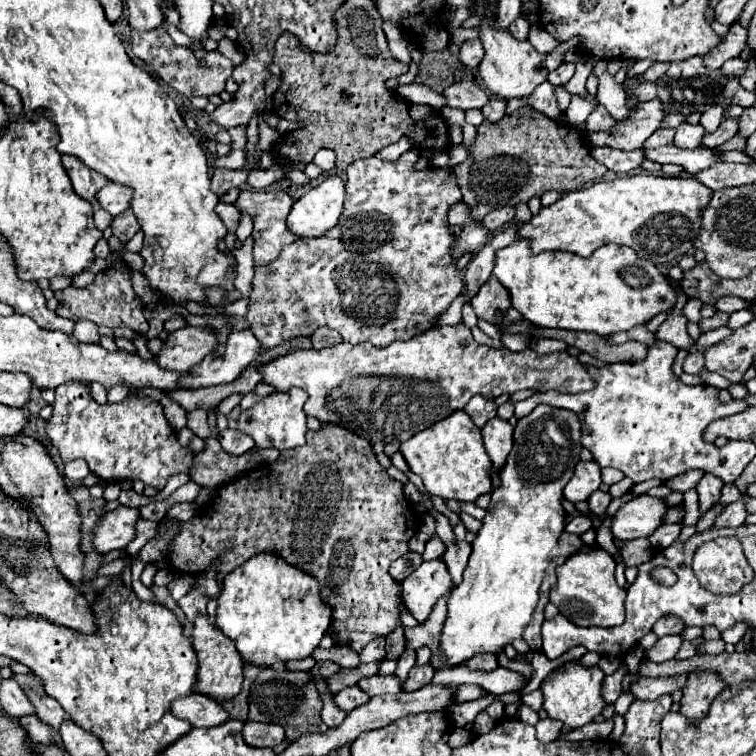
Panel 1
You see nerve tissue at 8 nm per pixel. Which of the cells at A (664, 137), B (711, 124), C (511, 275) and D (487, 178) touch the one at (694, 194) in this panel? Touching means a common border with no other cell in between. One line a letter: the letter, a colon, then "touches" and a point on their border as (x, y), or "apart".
A: apart
B: apart
C: touches (588, 256)
D: touches (584, 186)

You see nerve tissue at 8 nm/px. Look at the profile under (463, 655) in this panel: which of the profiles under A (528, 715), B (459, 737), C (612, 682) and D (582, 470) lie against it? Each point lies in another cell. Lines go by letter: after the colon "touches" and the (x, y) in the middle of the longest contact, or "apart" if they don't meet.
A: apart
B: apart
C: apart
D: touches (569, 479)

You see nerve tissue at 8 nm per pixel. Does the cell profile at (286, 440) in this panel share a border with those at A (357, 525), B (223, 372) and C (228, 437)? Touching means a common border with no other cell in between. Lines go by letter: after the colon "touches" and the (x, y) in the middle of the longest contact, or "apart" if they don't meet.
A: touches (298, 446)
B: apart
C: touches (247, 434)

